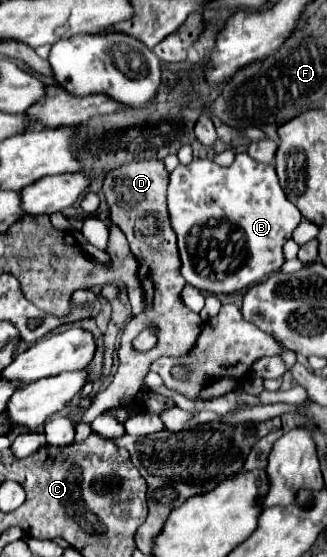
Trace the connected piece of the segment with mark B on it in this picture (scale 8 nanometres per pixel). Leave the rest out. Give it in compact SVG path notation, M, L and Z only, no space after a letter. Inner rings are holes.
M245 151L237 153L233 165L229 167L219 167L209 159L195 159L191 165L179 165L171 173L167 205L171 213L171 225L179 237L179 253L183 263L181 275L187 279L187 283L213 295L243 291L277 271L283 265L283 245L291 239L293 229L301 221L301 213L281 191L275 167L251 159ZM205 257L209 257L211 261L217 257L217 263L203 263Z

